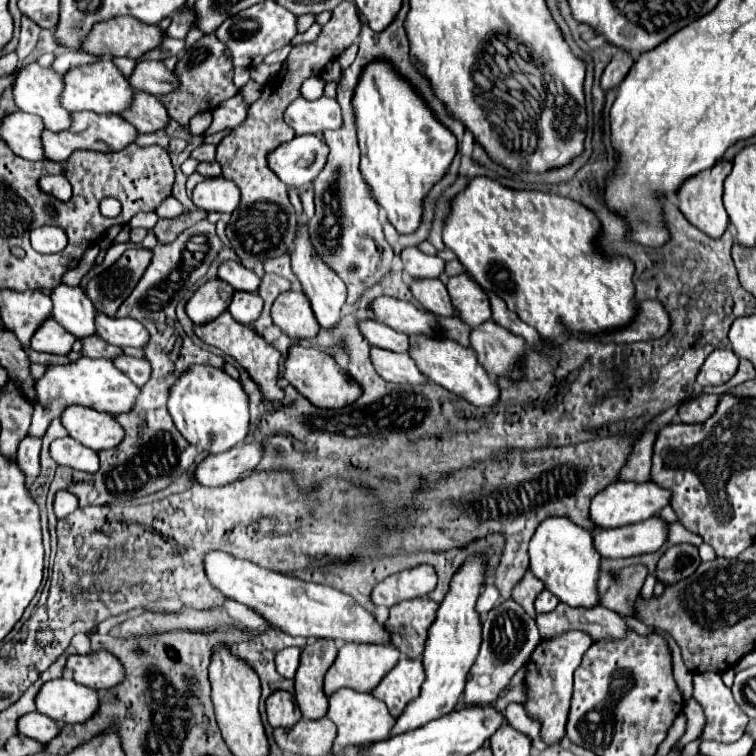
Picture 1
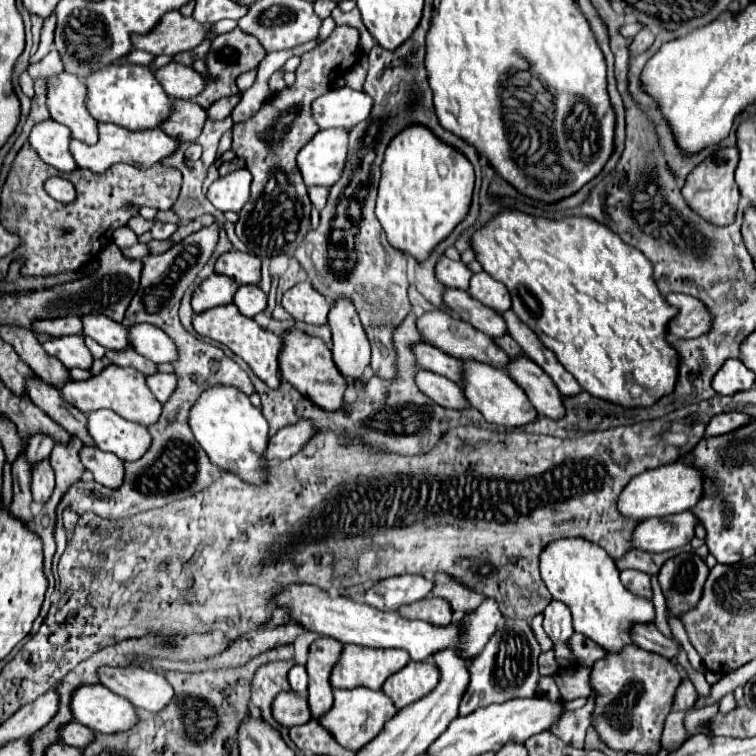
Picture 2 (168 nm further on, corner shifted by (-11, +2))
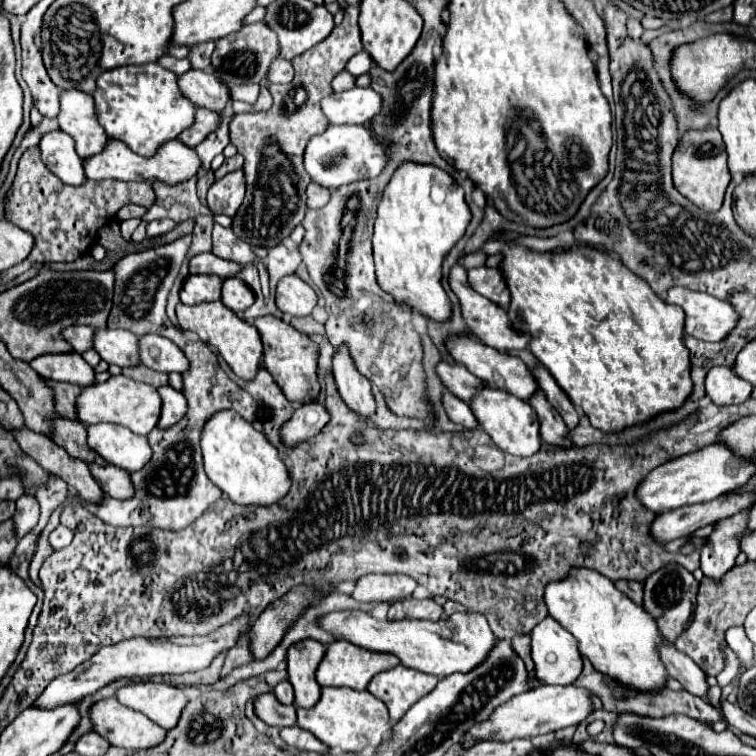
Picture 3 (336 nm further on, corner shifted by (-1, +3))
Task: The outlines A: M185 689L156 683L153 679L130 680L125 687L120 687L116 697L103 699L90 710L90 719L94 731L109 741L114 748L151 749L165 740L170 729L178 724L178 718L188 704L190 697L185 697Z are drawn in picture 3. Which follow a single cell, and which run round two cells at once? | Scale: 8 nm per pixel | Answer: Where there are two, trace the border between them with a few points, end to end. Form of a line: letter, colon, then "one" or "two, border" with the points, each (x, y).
A: two, border (115, 698), (133, 709), (140, 710), (167, 731)

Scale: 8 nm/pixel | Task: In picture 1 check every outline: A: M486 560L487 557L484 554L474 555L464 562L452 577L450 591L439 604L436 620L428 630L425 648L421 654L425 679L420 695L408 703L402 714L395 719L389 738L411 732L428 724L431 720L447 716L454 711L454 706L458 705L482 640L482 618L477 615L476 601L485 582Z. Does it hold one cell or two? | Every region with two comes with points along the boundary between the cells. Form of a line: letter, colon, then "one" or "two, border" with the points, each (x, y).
A: one

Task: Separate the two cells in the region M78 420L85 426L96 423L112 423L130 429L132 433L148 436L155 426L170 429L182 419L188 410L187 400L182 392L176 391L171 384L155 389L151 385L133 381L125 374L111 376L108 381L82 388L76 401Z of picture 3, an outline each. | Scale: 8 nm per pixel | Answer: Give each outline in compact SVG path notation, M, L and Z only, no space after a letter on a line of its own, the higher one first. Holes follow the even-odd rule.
M125 374L111 376L108 381L96 383L93 386L82 388L81 394L76 401L78 420L85 426L96 425L96 423L112 423L122 425L123 428L130 429L132 433L140 436L148 436L161 416L162 399L158 389L148 385L133 381Z
M171 384L158 388L158 393L162 399L161 416L158 421L158 427L166 430L175 425L182 419L188 410L187 400L182 392L176 391Z

